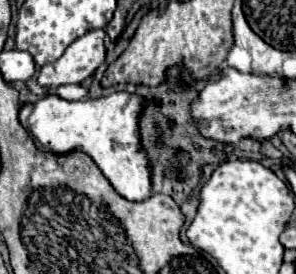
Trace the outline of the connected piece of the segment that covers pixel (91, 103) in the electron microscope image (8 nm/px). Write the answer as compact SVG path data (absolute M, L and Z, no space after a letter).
M113 92L103 98L85 98L77 102L63 100L55 94L49 94L35 104L25 104L19 111L19 121L22 126L31 132L37 129L37 134L46 136L48 141L38 141L42 146L51 152L65 154L71 150L81 150L93 158L93 162L99 166L103 176L109 180L109 184L127 200L131 202L143 202L145 198L151 196L151 160L147 158L147 152L141 150L141 140L139 140L139 114L147 102L139 94L129 94L129 92Z

